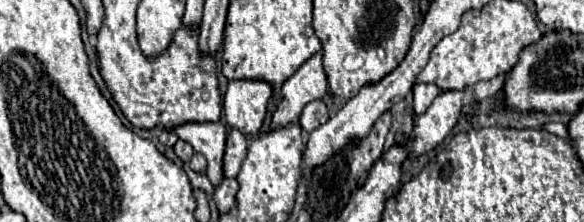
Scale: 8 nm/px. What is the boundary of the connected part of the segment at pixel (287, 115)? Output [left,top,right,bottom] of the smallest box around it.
[272,52,328,128]

